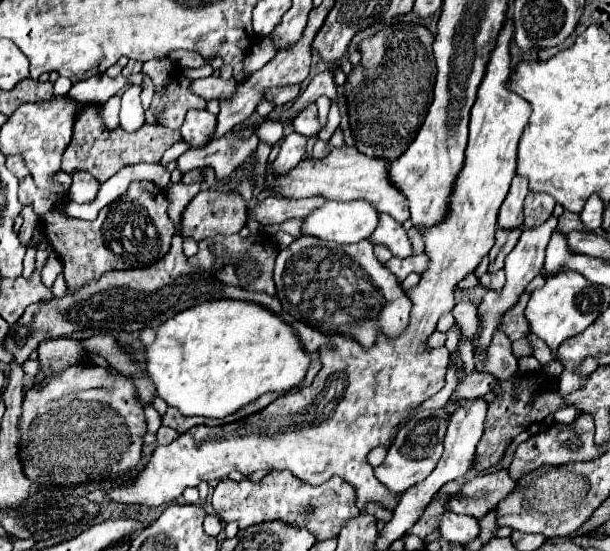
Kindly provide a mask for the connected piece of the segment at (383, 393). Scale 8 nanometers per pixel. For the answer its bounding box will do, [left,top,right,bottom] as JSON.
[110,17,532,511]

